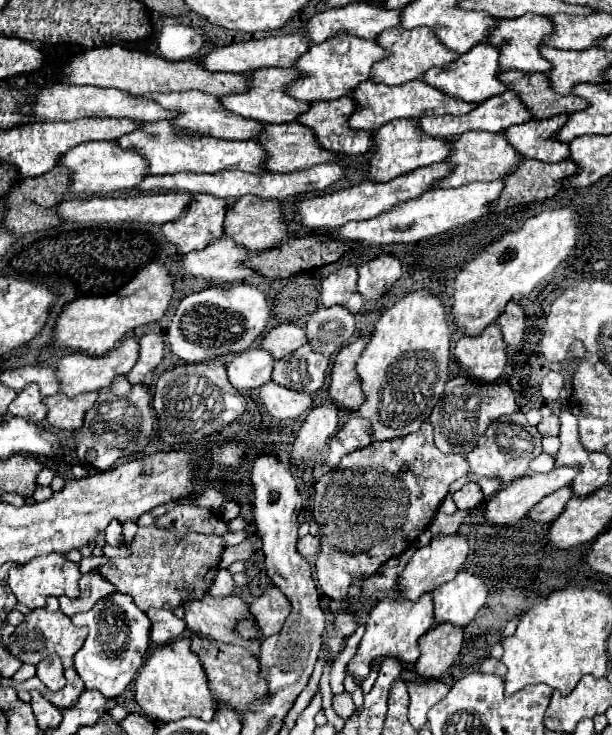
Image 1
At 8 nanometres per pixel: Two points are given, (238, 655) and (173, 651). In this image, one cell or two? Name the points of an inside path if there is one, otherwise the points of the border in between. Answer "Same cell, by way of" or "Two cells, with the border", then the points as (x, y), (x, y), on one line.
Two cells, with the border (188, 635), (191, 640), (192, 652), (200, 656), (204, 670), (208, 675), (210, 690), (218, 704)

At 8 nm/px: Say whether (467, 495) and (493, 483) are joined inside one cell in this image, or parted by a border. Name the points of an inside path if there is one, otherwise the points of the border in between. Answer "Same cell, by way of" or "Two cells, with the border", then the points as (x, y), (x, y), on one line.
Two cells, with the border (469, 481), (476, 482), (482, 488), (483, 494), (486, 499)

